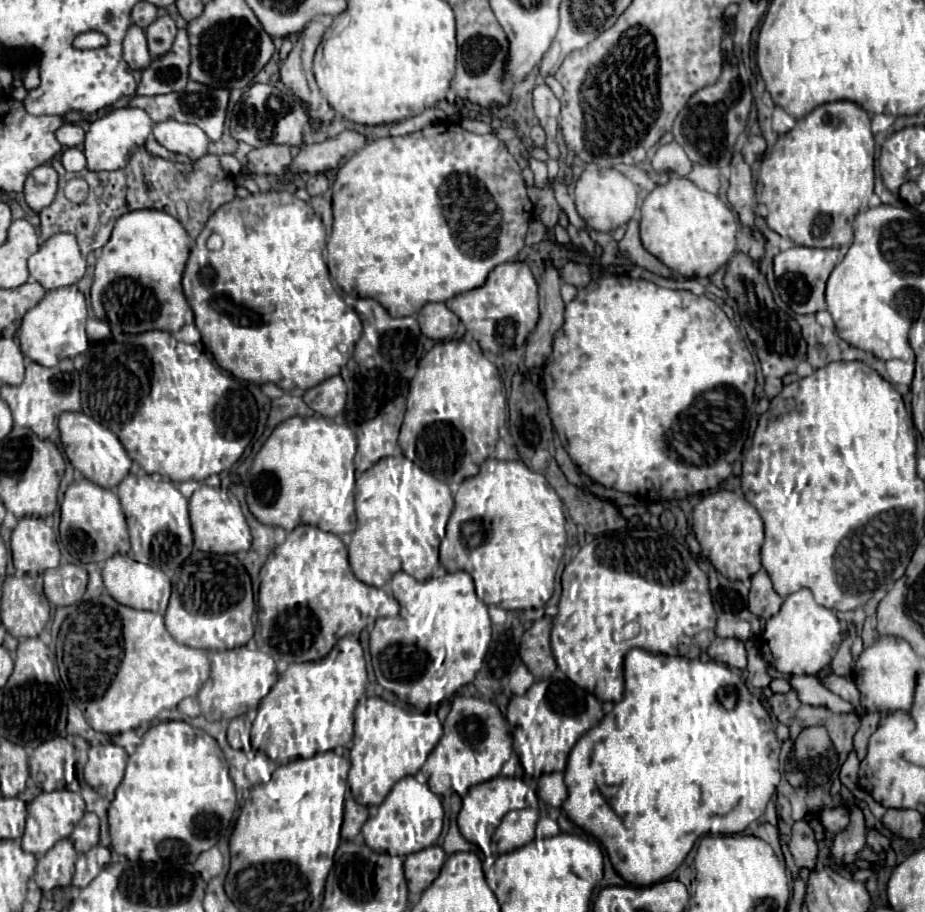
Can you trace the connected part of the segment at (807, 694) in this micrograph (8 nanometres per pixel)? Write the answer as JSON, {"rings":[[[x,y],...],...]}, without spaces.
{"rings":[[[790,676],[790,684],[798,694],[798,700],[808,706],[822,706],[832,712],[854,712],[854,706],[840,696],[832,694],[828,688],[818,684],[814,676]]]}

